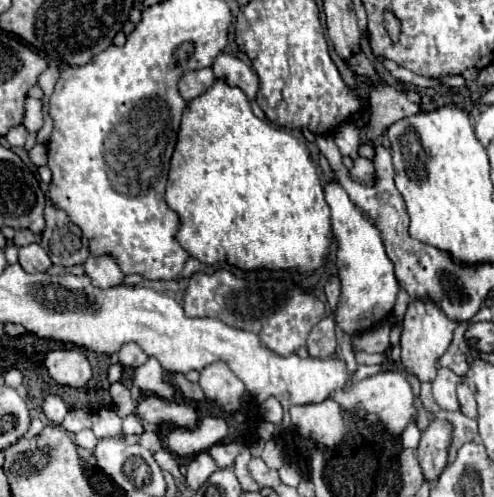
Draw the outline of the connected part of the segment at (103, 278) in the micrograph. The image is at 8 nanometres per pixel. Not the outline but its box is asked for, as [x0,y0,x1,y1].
[84,255,124,287]

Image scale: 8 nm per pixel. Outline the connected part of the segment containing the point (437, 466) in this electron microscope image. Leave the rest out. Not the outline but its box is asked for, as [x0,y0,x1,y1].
[418,419,452,481]

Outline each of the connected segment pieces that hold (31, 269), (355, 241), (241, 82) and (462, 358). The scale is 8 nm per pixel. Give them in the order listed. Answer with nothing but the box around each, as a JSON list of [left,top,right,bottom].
[[18,243,52,273],[324,181,400,335],[212,53,258,99],[436,322,472,377]]

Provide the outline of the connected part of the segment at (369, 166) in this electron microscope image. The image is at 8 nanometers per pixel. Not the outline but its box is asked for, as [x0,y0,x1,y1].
[350,157,376,185]

